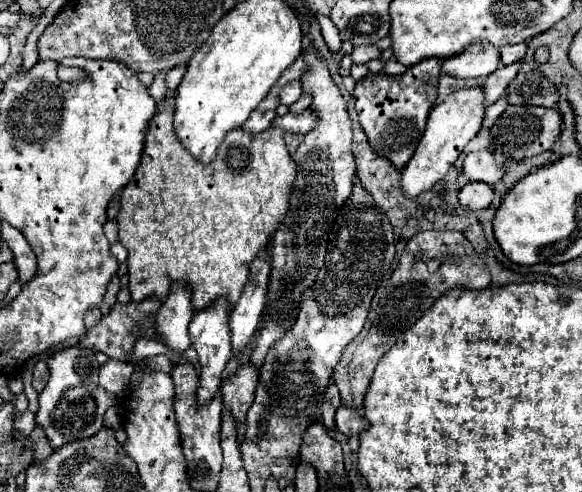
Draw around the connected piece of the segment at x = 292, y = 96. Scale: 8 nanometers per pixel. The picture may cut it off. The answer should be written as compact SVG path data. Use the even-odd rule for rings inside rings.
M290 81L290 83L286 83L286 85L282 87L282 91L280 91L280 101L282 101L284 105L292 105L292 103L298 101L300 95L302 95L300 81Z

